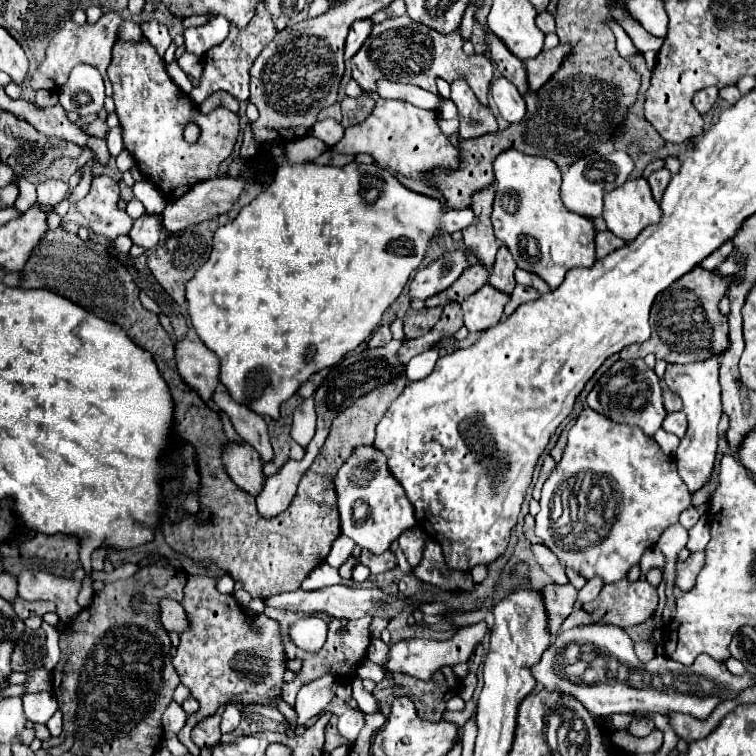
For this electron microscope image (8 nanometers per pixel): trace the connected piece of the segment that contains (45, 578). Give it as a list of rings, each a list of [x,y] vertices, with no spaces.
[[[23,571],[19,579],[19,597],[27,601],[53,601],[57,605],[57,615],[63,623],[71,623],[81,607],[77,603],[81,581],[59,577],[45,571]]]

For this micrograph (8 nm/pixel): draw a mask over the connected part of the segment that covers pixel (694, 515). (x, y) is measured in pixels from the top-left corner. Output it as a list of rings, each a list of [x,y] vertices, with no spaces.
[[[687,507],[683,513],[681,513],[681,519],[679,519],[679,523],[685,527],[685,529],[691,529],[695,523],[697,523],[697,519],[699,519],[699,511],[697,511],[697,507]]]

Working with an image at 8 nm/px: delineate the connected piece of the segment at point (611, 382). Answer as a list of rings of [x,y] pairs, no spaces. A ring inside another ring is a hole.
[[[619,359],[603,377],[603,381],[599,381],[591,389],[591,393],[587,395],[587,405],[611,421],[641,427],[643,433],[649,437],[653,437],[655,431],[661,429],[663,419],[667,415],[663,407],[663,391],[659,377],[651,367],[647,367],[643,359],[629,359],[629,361]],[[613,375],[617,375],[617,381]]]

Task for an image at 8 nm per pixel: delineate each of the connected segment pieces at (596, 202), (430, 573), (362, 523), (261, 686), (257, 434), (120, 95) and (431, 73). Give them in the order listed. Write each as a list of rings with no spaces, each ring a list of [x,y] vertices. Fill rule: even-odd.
[[[613,151],[613,153],[609,153],[609,159],[605,159],[605,157],[595,157],[595,159],[583,157],[581,161],[575,161],[573,165],[569,165],[569,169],[563,169],[561,201],[573,213],[595,219],[603,211],[603,195],[607,191],[621,187],[629,179],[631,171],[633,171],[633,159],[625,151]]]
[[[435,539],[427,541],[423,559],[413,569],[413,573],[419,579],[429,581],[430,584],[437,585],[439,589],[450,592],[455,592],[455,589],[467,589],[469,591],[473,587],[473,579],[471,579],[469,573],[447,567],[441,545]]]
[[[357,449],[353,457],[339,469],[335,477],[337,495],[339,495],[339,513],[341,513],[341,533],[351,537],[359,547],[369,549],[375,555],[385,553],[391,543],[409,527],[415,527],[413,505],[403,493],[399,481],[389,473],[387,459],[377,449]],[[363,505],[365,515],[359,519],[355,515],[355,507]]]
[[[191,575],[183,591],[183,607],[187,617],[191,617],[191,629],[181,633],[173,667],[177,669],[181,683],[189,687],[201,707],[197,713],[189,715],[185,727],[179,731],[179,741],[189,749],[189,753],[199,755],[199,747],[191,741],[191,731],[201,719],[213,715],[221,705],[241,703],[247,707],[261,703],[277,707],[277,699],[283,699],[287,655],[283,649],[281,625],[263,613],[249,621],[233,595],[217,591],[217,577]]]
[[[217,389],[213,393],[213,403],[225,411],[235,427],[235,431],[241,435],[241,439],[245,439],[249,445],[253,445],[263,461],[271,461],[273,459],[273,449],[271,449],[271,441],[269,441],[269,433],[267,433],[267,419],[263,415],[257,415],[255,411],[251,411],[247,405],[237,403],[227,389]]]
[[[141,39],[137,45],[119,41],[117,49],[113,49],[113,61],[107,75],[113,85],[113,101],[123,129],[125,149],[133,155],[141,175],[147,181],[153,181],[167,201],[177,201],[197,183],[217,177],[219,165],[233,153],[237,143],[237,113],[223,105],[207,115],[201,113],[193,99],[171,81],[163,57],[155,53],[147,39]],[[187,123],[199,125],[201,135],[197,143],[187,143],[183,139]]]
[[[407,15],[397,19],[387,19],[379,25],[373,25],[371,37],[363,43],[363,47],[357,51],[357,55],[351,59],[353,79],[363,87],[363,91],[373,93],[377,91],[379,79],[389,79],[395,83],[411,83],[421,89],[435,93],[435,79],[441,77],[447,83],[455,81],[457,77],[465,77],[471,89],[477,93],[479,101],[483,105],[487,103],[487,91],[493,77],[493,63],[485,55],[465,55],[463,53],[463,39],[459,31],[453,31],[449,35],[441,35],[421,23],[413,23]]]

